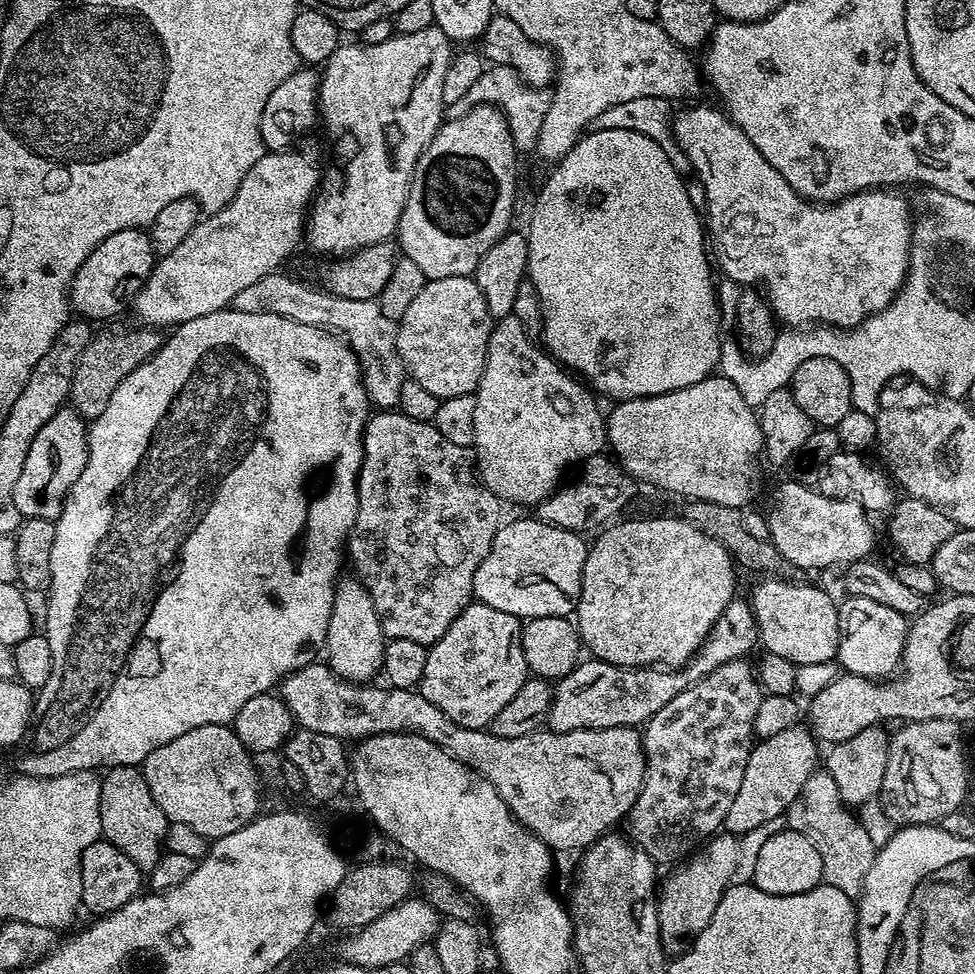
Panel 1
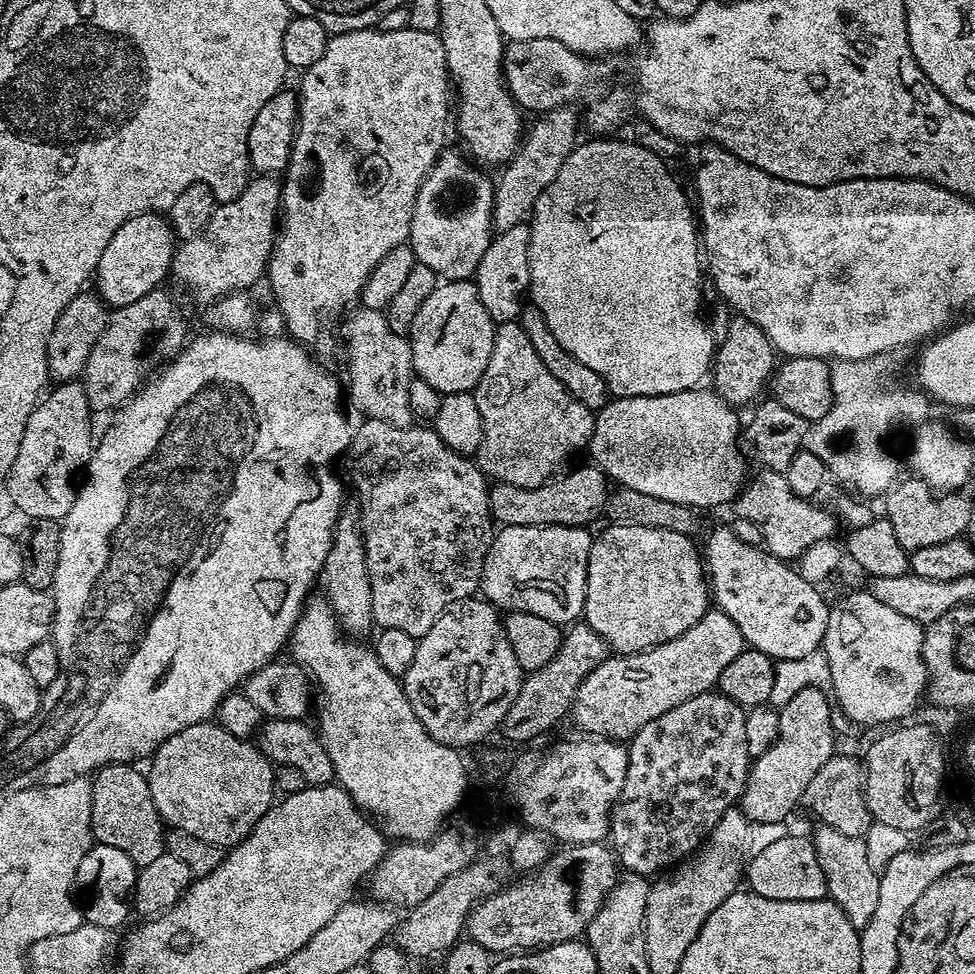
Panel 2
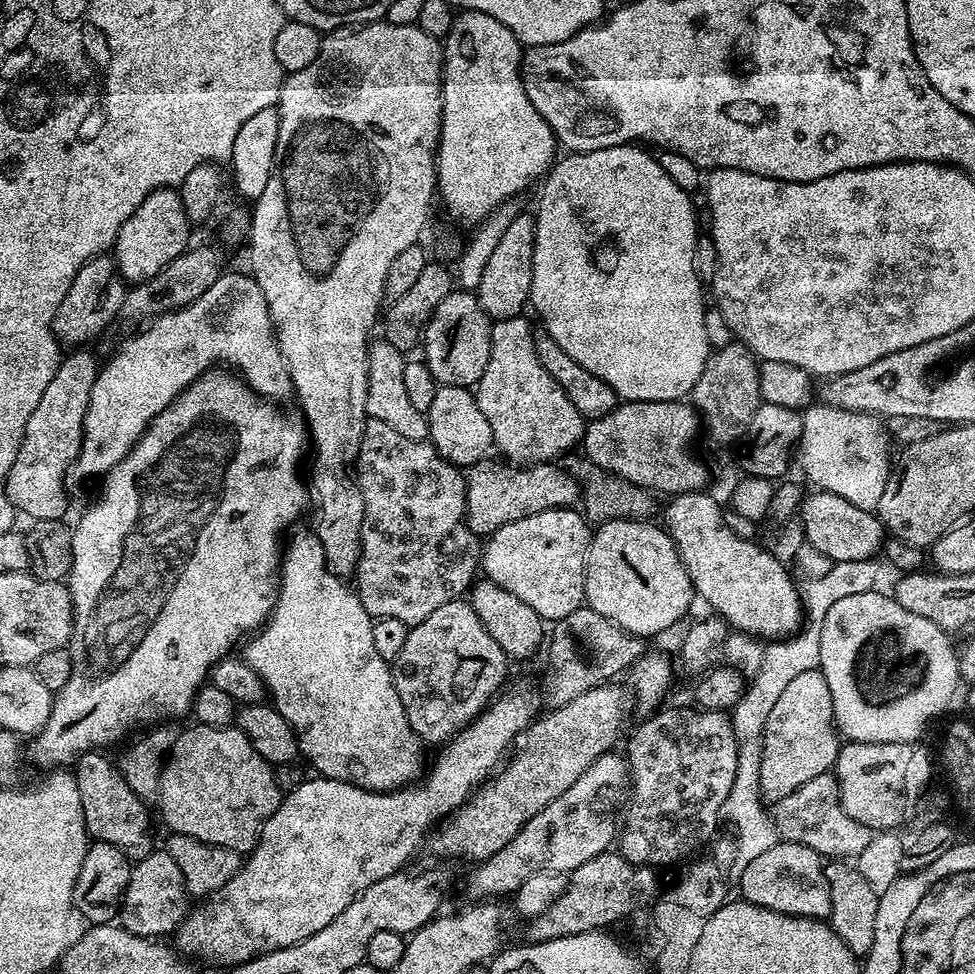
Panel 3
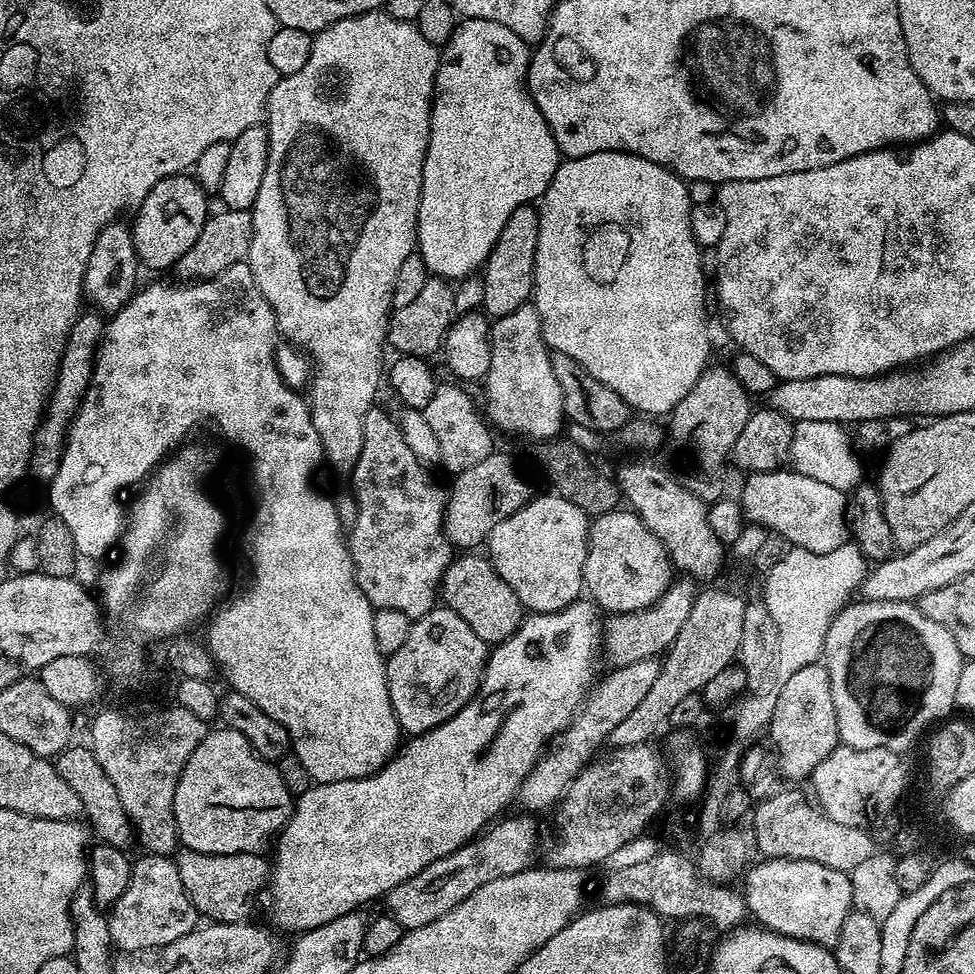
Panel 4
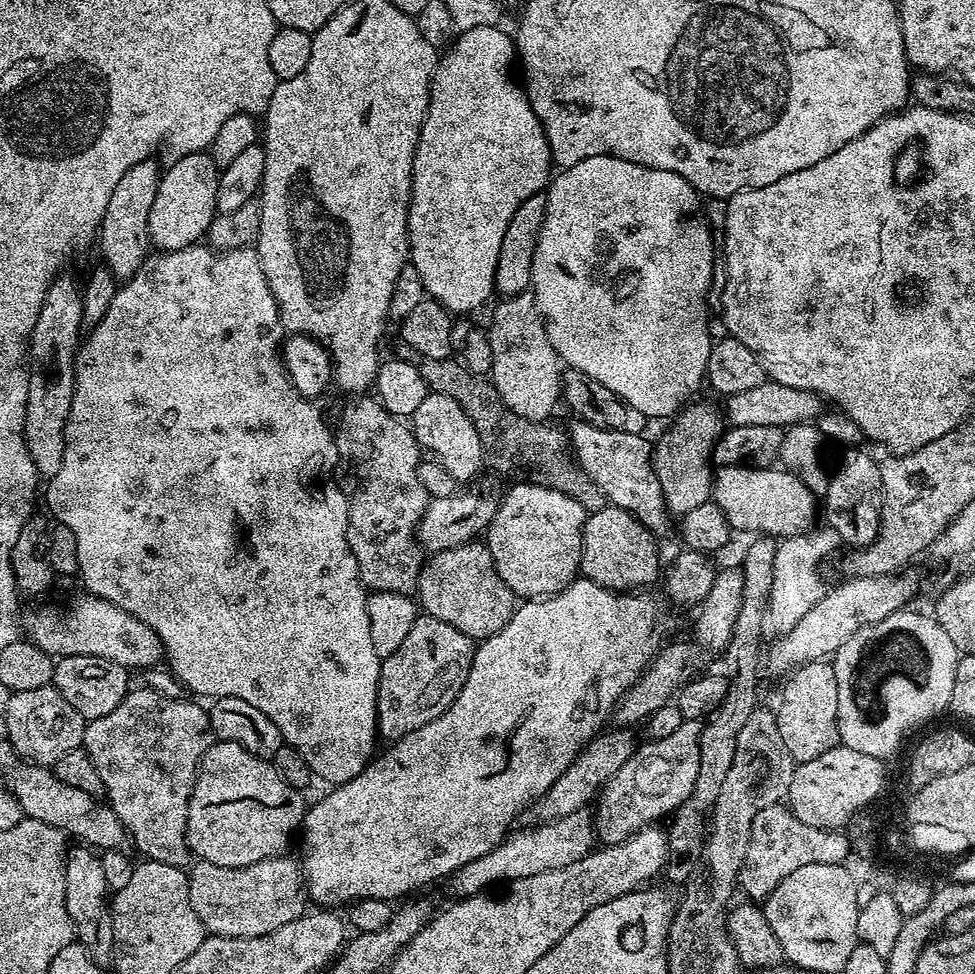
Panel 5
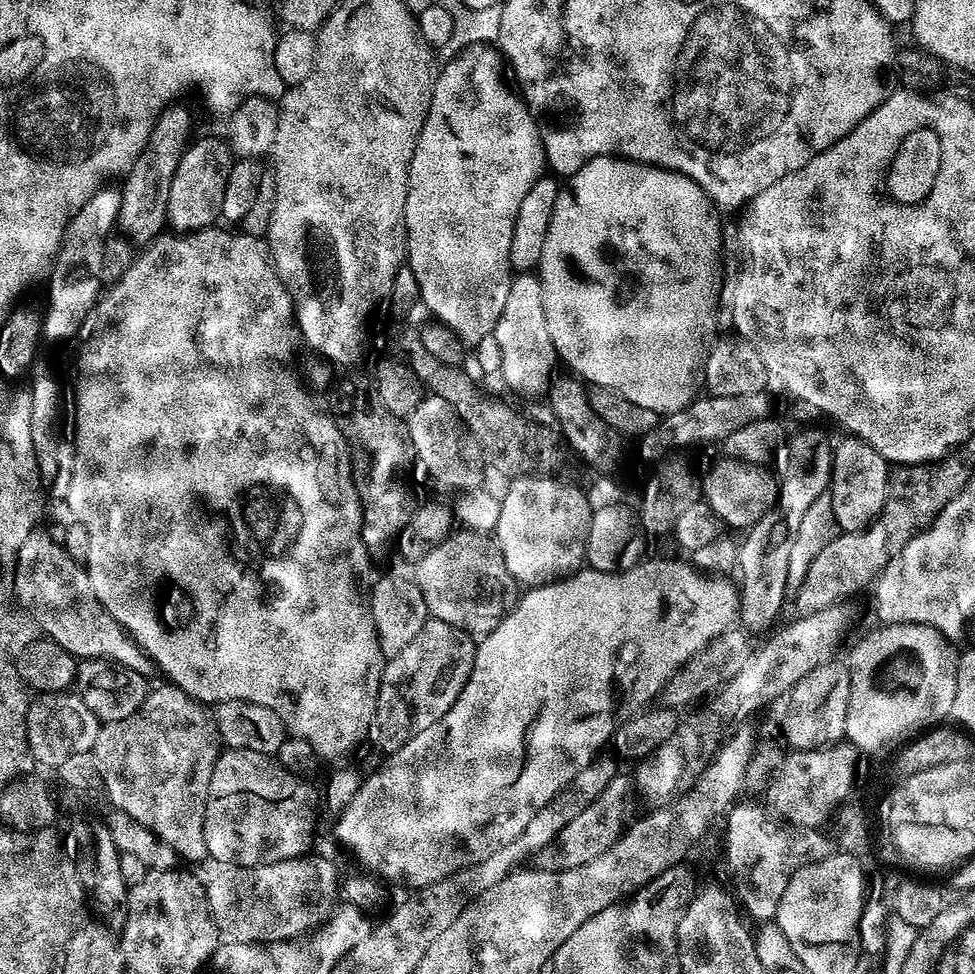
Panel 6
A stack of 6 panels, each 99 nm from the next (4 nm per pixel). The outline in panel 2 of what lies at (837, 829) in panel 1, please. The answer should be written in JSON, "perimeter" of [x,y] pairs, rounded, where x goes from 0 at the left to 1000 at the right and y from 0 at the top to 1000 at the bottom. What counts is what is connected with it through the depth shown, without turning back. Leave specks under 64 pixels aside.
{"perimeter":[[[841,846],[838,851],[832,864],[837,870],[843,897],[847,897],[849,920],[866,935],[868,943],[872,943],[875,951],[885,955],[892,943],[896,943],[896,933],[901,930],[903,895],[892,889],[891,878],[888,877],[889,869],[883,859],[864,856],[846,846]]]}

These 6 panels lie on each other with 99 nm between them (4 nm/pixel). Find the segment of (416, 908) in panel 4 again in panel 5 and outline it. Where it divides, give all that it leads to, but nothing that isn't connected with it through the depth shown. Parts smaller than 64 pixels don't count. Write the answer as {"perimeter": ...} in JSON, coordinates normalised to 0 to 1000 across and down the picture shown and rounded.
{"perimeter":[[[603,830],[593,832],[581,840],[560,842],[551,847],[551,850],[537,850],[534,854],[522,853],[516,864],[507,869],[507,873],[494,877],[494,881],[486,881],[486,885],[478,885],[478,889],[464,896],[462,907],[465,921],[491,920],[514,906],[548,901],[548,897],[556,897],[560,893],[576,893],[576,889],[585,889],[585,885],[593,885],[608,874],[609,838]]]}

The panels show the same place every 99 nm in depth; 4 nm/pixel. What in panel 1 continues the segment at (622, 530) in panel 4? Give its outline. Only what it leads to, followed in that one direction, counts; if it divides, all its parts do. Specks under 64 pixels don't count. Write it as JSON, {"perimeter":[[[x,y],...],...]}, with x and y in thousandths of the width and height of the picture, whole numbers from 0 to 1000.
{"perimeter":[[[669,530],[666,534],[637,533],[621,541],[612,549],[616,550],[606,555],[589,640],[598,664],[602,668],[604,665],[610,677],[639,686],[680,684],[696,688],[710,677],[732,639],[736,639],[736,630],[741,630],[756,611],[756,584],[750,569],[742,559],[728,552],[728,548],[720,548],[716,540],[693,530]]]}

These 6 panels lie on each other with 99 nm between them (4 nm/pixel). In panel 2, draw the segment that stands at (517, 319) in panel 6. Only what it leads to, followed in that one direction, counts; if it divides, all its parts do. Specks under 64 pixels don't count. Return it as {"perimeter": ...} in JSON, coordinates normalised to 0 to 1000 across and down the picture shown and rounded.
{"perimeter":[[[531,331],[508,336],[506,362],[486,399],[496,443],[490,475],[506,494],[547,501],[569,490],[594,460],[604,459],[611,428],[560,380]]]}

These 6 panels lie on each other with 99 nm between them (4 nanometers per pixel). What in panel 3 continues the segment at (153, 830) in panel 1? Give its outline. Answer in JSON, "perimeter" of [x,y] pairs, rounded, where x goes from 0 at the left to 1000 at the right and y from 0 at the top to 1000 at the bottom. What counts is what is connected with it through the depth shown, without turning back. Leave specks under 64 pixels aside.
{"perimeter":[[[106,771],[90,772],[83,776],[76,785],[76,796],[80,807],[80,819],[84,819],[84,840],[88,844],[88,852],[95,863],[112,866],[119,869],[135,885],[150,881],[158,874],[156,867],[156,842],[152,839],[153,826],[145,821],[133,807],[129,807],[129,799],[123,794],[122,787],[107,777]]]}

